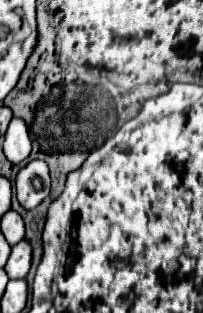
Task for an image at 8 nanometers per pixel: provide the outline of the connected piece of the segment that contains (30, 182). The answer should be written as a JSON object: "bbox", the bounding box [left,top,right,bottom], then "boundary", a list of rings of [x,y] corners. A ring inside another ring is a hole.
{"bbox":[16,161,50,209],"boundary":[[[30,161],[16,177],[16,197],[24,209],[38,207],[50,193],[50,175],[44,161]]]}

